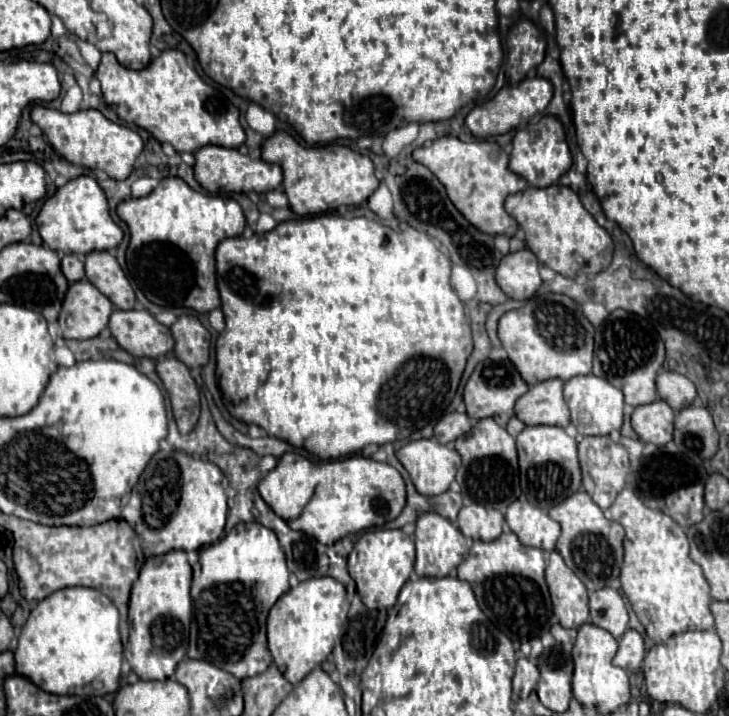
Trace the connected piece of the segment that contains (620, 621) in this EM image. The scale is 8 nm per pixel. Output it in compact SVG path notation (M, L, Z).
M601 588L589 596L589 608L591 608L591 622L607 632L611 632L615 638L621 638L627 630L627 608L623 598L613 588Z

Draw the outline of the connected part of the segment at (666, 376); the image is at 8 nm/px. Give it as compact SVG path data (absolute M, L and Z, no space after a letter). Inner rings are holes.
M663 370L657 376L657 394L661 400L665 400L675 412L679 412L681 408L693 404L697 392L695 392L695 384L673 370Z

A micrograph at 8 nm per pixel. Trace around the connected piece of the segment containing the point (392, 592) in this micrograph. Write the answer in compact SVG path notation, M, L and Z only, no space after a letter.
M369 530L359 538L348 556L348 571L355 580L357 592L369 610L391 608L397 602L399 590L409 580L415 562L413 538L401 530Z

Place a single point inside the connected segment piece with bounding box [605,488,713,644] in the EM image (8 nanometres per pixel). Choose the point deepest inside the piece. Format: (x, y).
(667, 590)

